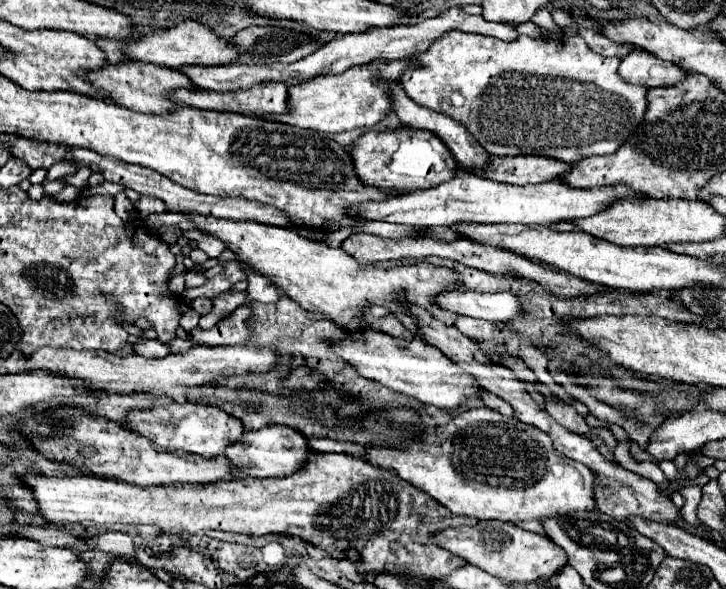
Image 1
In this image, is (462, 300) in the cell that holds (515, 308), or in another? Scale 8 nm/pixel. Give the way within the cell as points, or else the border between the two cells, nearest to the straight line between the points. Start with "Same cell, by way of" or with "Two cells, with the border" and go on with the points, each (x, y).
Same cell, by way of (480, 299)

